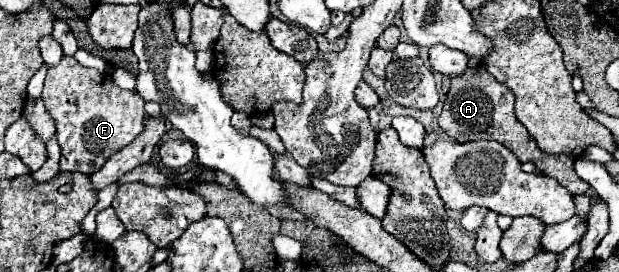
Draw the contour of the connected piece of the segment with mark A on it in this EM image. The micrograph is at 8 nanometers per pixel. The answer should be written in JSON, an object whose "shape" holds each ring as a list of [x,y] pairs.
{"shape":[[[482,66],[468,68],[466,74],[452,78],[438,124],[456,142],[496,140],[496,142],[504,144],[508,150],[512,150],[516,154],[516,158],[520,162],[532,162],[538,168],[538,172],[542,172],[550,178],[556,178],[572,196],[586,194],[590,190],[590,186],[574,174],[572,158],[550,156],[550,154],[538,150],[538,144],[534,142],[534,138],[530,138],[528,130],[524,128],[522,122],[518,122],[518,118],[514,114],[514,94],[510,90],[506,90],[506,86],[500,84],[496,78],[492,78],[492,74],[488,74]]]}

